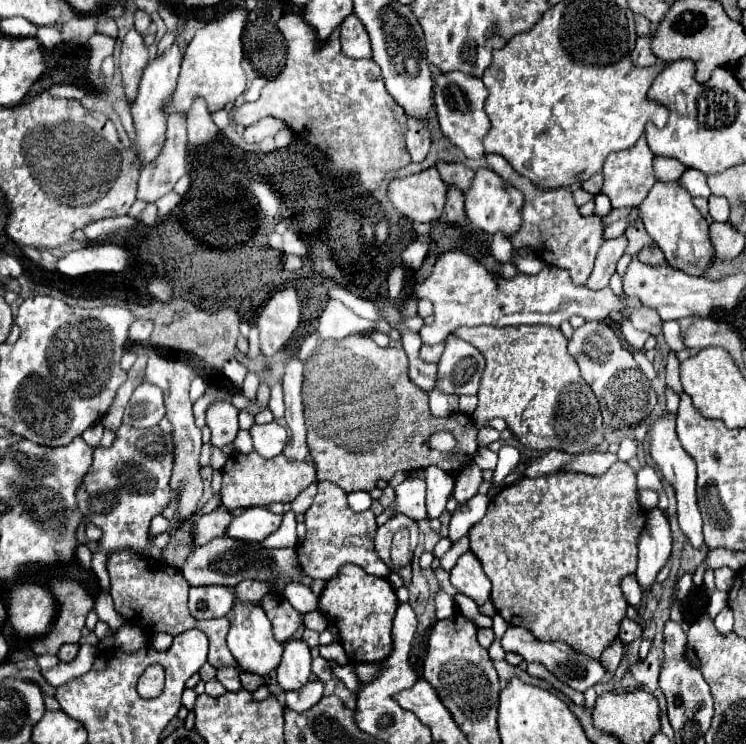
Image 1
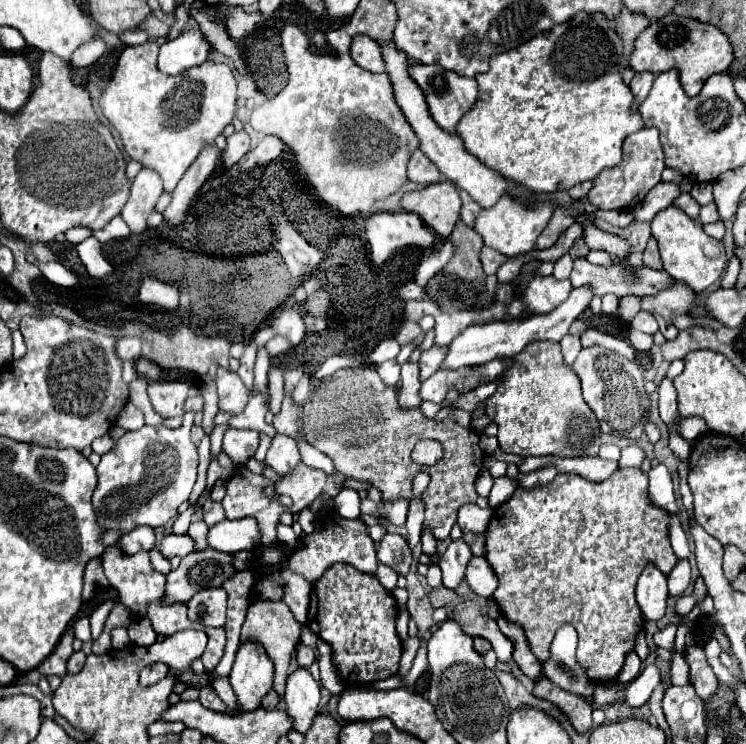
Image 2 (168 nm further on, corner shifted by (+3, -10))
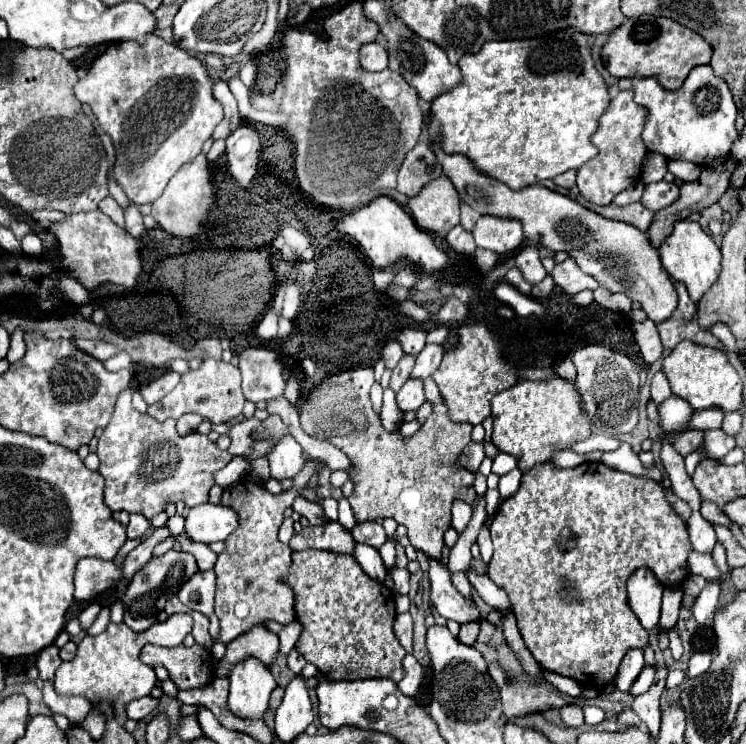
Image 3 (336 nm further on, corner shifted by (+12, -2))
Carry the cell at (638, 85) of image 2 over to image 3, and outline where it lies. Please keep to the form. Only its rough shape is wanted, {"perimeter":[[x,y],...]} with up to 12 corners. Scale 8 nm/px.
{"perimeter":[[618,92],[598,120],[580,194],[610,204],[646,156],[644,108]]}

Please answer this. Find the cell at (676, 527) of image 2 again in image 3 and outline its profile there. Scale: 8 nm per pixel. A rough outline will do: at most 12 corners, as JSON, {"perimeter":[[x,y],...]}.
{"perimeter":[[690,552],[692,574],[716,580],[720,576],[712,552]]}

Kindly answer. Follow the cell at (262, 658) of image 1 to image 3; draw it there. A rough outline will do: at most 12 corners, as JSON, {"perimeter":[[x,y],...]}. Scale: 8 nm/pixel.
{"perimeter":[[260,660],[230,674],[228,708],[262,720],[276,680]]}

